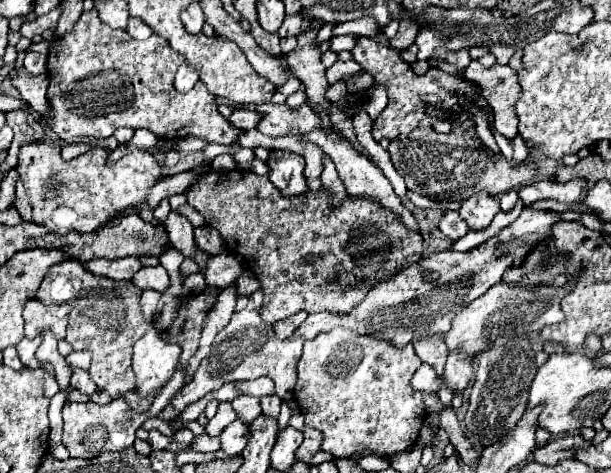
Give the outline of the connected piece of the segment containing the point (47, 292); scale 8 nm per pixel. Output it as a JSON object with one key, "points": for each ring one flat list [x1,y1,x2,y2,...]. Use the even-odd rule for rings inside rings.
{"points":[[74,258,52,266,36,294,36,298,44,304,68,302,72,306,66,342,74,350,92,352,92,366,88,372,94,384,102,392,108,392,112,400,124,398,134,412,146,412,152,404,152,398,150,402,138,402,138,398,134,398,134,372,130,366,132,346,146,332,138,304,140,294,142,290,132,282,114,282,112,278,94,278,94,274,86,274,86,270,82,270,82,264]]}

